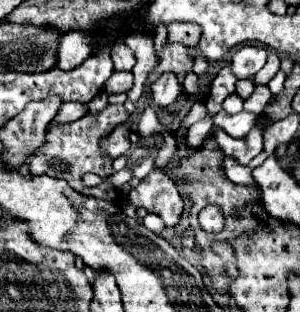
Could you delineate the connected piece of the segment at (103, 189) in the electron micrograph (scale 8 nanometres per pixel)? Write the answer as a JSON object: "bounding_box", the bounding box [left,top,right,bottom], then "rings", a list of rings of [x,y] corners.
{"bounding_box":[25,105,129,201],"rings":[[[107,105],[103,111],[87,113],[85,117],[81,117],[77,121],[71,121],[71,123],[65,123],[65,125],[53,125],[53,123],[49,123],[47,125],[45,145],[41,145],[39,149],[31,151],[27,155],[27,159],[25,159],[25,163],[29,165],[31,175],[49,175],[49,177],[55,177],[55,179],[63,179],[63,181],[67,181],[71,185],[73,191],[77,191],[81,195],[91,195],[91,197],[99,197],[99,199],[117,201],[119,191],[113,185],[103,183],[99,187],[87,189],[87,187],[83,187],[81,177],[85,173],[97,173],[103,179],[113,175],[113,167],[111,167],[113,165],[113,159],[107,153],[101,151],[99,141],[103,137],[107,137],[127,117],[129,117],[129,113],[125,111],[123,105]]]}

